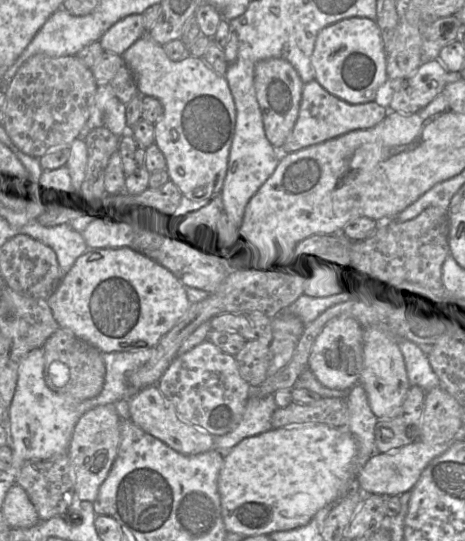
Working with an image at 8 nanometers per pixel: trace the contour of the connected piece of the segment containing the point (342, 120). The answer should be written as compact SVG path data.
M314 79L303 86L298 118L286 142L278 149L279 156L320 144L351 131L372 128L387 115L388 110L377 102L347 103L330 94Z

